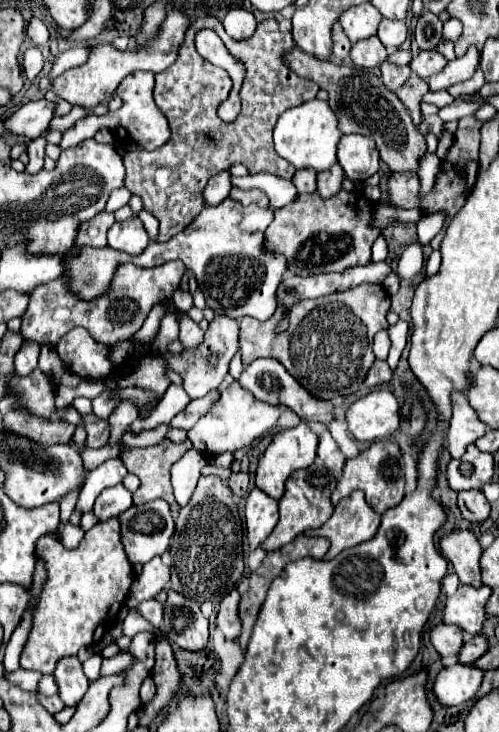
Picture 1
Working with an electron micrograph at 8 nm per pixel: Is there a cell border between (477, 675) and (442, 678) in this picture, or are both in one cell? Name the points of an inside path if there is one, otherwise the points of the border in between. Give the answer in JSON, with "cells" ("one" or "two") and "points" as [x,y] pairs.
{"cells":"one","points":[[466,687]]}

